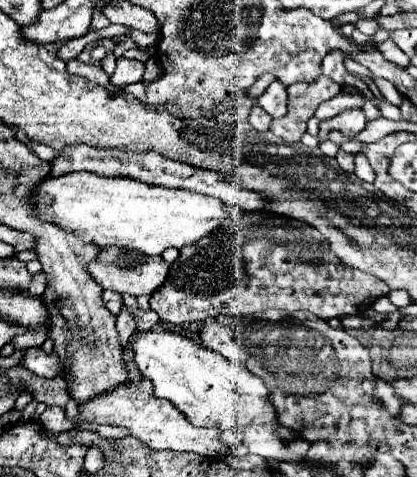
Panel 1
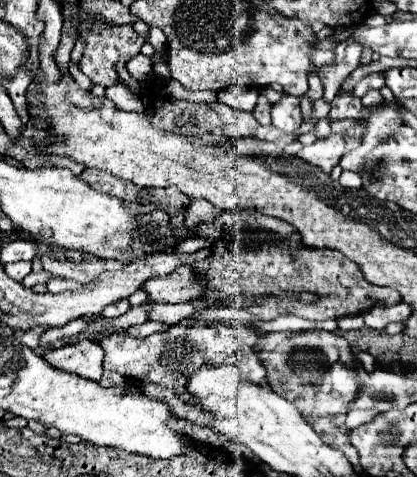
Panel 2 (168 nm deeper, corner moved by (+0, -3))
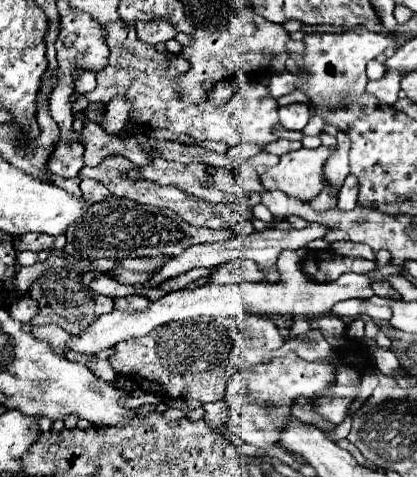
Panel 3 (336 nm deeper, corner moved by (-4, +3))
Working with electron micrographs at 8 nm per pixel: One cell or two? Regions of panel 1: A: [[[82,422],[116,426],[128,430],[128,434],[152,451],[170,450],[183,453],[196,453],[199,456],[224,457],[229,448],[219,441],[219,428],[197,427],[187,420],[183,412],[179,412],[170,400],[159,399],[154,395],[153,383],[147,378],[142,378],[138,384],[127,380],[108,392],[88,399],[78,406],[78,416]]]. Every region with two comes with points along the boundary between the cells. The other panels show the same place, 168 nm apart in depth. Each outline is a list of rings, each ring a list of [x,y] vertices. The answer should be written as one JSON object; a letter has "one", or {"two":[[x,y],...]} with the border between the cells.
{"A":"one"}

